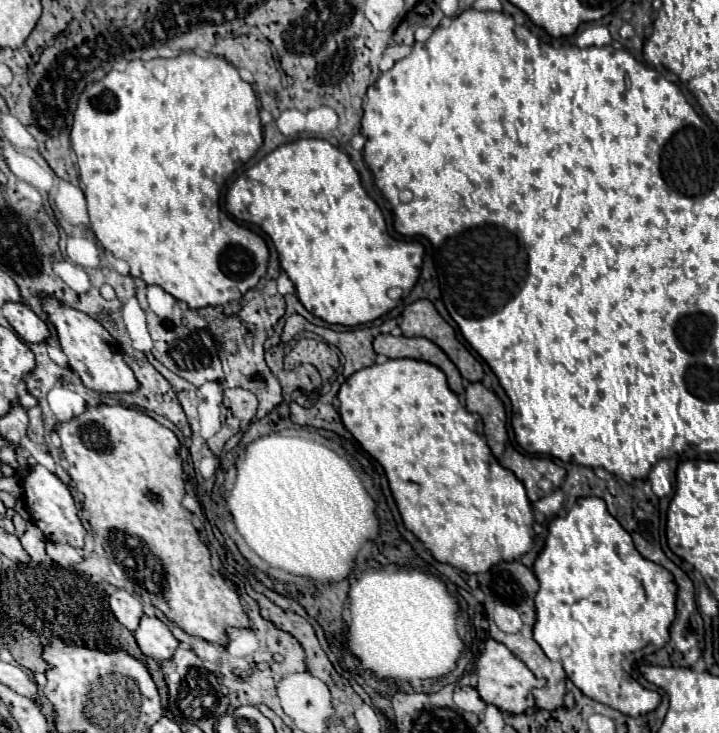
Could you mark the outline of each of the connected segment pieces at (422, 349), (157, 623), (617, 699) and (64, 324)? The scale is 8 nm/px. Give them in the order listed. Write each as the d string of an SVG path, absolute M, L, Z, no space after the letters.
M379 334L373 340L373 348L375 348L377 354L385 354L387 358L415 358L415 360L425 360L425 362L431 362L431 364L439 366L447 374L451 390L455 394L463 396L465 388L463 388L463 378L461 378L457 366L431 340L421 338L421 336L407 338L407 336Z
M151 616L141 618L135 638L137 638L141 652L157 662L171 660L173 652L179 646L177 638L171 634L167 624L163 624L159 618L151 618Z
M579 498L567 516L557 516L551 520L547 544L535 560L533 572L539 578L539 592L535 596L537 622L533 628L533 638L543 652L551 660L563 664L571 682L585 696L627 716L641 716L655 710L661 702L661 694L643 688L631 672L637 658L663 648L669 640L669 626L675 620L677 598L673 574L637 552L633 538L607 512L601 498Z
M51 296L43 300L43 310L49 314L51 324L57 328L57 336L63 346L63 352L69 358L71 370L79 374L79 378L89 390L105 392L105 394L121 394L121 392L129 394L139 388L137 378L133 376L133 370L125 362L125 352L121 344L97 320L93 320L85 312L59 304Z

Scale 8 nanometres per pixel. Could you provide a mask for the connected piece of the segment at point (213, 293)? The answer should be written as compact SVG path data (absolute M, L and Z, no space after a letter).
M181 52L175 58L153 58L153 60L131 60L125 70L113 70L99 82L93 82L79 96L79 104L75 110L75 122L71 130L73 152L77 154L79 176L83 182L83 192L87 198L91 230L99 244L105 250L111 250L113 256L125 260L131 266L131 276L141 278L145 284L157 284L177 300L187 302L189 308L205 308L205 306L227 306L233 300L241 300L243 294L253 288L259 278L267 272L269 248L267 242L253 230L231 220L219 206L219 192L227 178L247 162L263 144L263 128L259 120L259 106L253 86L239 76L239 70L229 64L223 56L199 56L195 52Z

